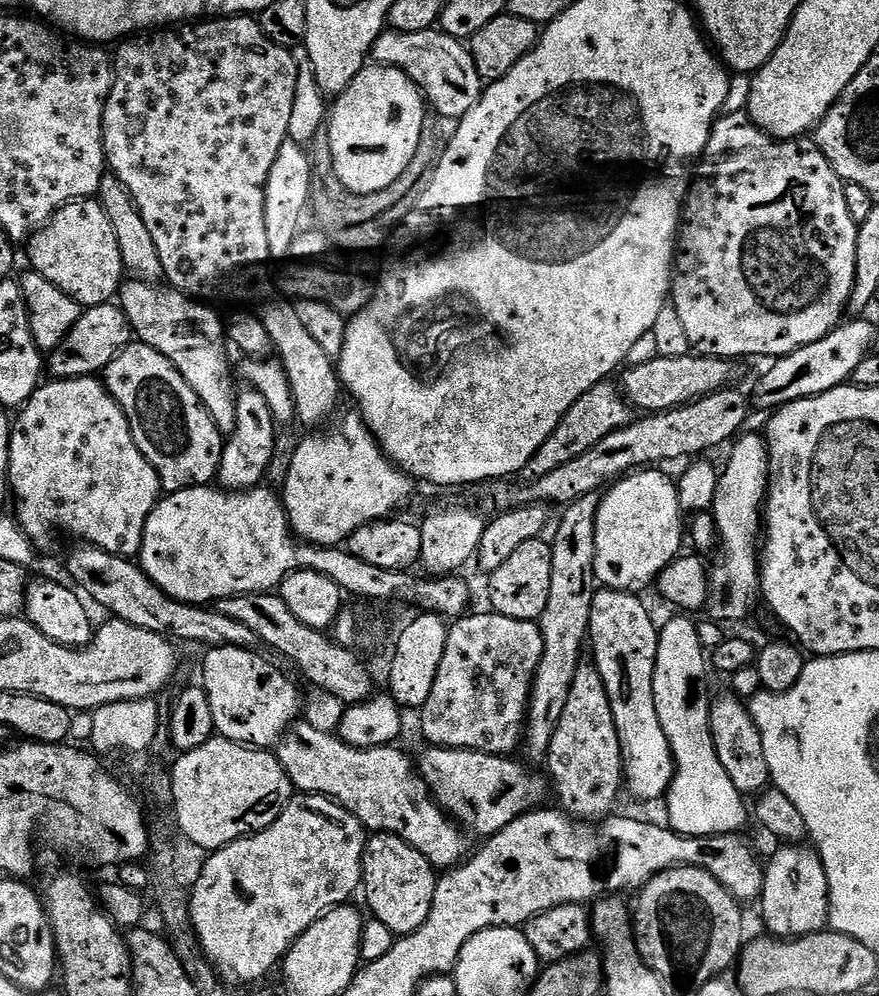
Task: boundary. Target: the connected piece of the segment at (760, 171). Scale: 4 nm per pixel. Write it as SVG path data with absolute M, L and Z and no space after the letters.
M725 111L710 130L710 138L704 153L694 168L695 179L688 185L688 194L680 214L680 227L676 233L676 254L672 270L672 290L670 304L676 308L679 320L683 323L690 348L702 356L717 356L723 360L739 361L739 356L772 356L779 358L826 338L845 319L848 312L850 294L854 290L856 259L858 258L858 225L850 218L846 207L845 183L825 158L824 151L817 146L815 139L775 140L756 127L747 111Z

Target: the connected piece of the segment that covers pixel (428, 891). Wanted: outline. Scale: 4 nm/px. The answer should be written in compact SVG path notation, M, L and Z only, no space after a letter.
M389 832L373 835L364 847L364 879L362 896L368 899L368 908L375 919L386 922L397 937L409 936L418 931L430 918L434 890L438 879L437 869L414 846Z

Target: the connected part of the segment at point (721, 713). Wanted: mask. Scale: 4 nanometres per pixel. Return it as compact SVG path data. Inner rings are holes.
M735 694L715 697L712 700L710 710L710 730L714 738L714 750L718 762L722 762L722 770L734 782L734 786L745 798L755 798L769 787L770 777L766 766L766 752L762 750L760 731L752 716L748 712L748 706Z

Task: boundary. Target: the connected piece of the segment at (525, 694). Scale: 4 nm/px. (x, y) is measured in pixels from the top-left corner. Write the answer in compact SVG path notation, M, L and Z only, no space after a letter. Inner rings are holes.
M491 610L472 615L459 617L449 627L446 654L442 654L442 666L438 666L434 690L430 690L430 698L426 698L419 713L420 728L428 739L427 743L437 748L465 748L471 752L508 756L521 747L526 731L532 680L544 649L540 625L531 620L506 618Z

